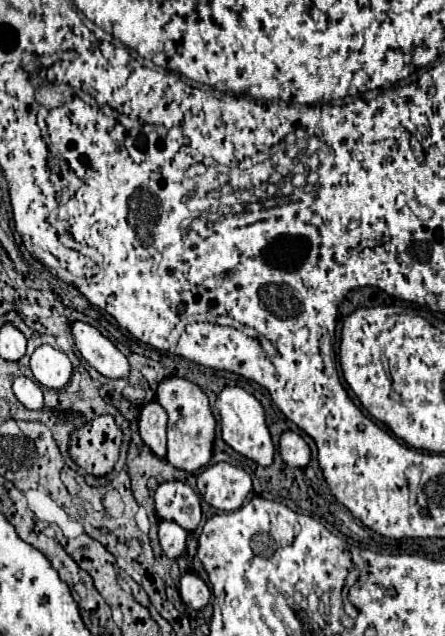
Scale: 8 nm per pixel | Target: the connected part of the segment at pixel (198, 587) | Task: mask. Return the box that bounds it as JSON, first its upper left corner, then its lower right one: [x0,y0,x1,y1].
[179,573,211,611]

